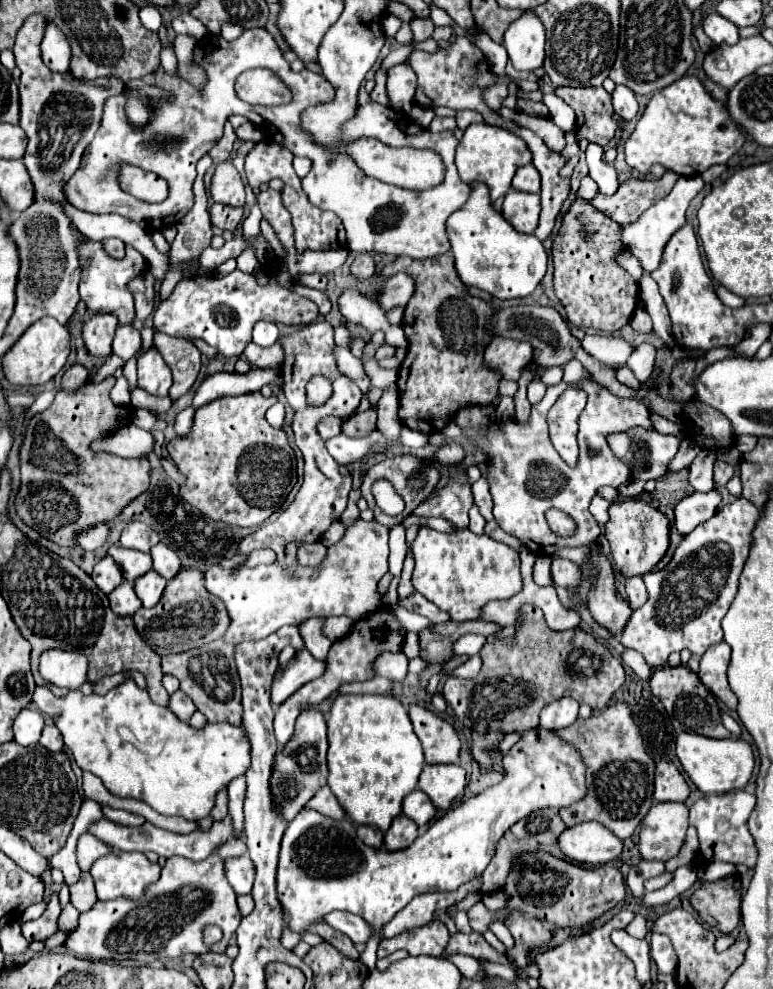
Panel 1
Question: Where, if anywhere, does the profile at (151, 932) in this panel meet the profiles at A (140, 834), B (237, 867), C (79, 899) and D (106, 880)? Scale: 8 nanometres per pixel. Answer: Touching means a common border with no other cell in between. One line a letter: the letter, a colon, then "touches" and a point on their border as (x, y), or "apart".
A: touches (189, 858)
B: touches (227, 880)
C: touches (90, 907)
D: touches (133, 899)

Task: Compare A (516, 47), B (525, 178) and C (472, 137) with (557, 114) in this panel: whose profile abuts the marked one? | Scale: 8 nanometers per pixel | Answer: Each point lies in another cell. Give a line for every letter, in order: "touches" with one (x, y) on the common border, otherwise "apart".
A: apart
B: apart
C: apart

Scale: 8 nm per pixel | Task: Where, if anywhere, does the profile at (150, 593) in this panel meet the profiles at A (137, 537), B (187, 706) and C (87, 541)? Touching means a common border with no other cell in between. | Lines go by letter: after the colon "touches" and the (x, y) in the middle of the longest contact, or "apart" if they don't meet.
A: apart
B: apart
C: apart

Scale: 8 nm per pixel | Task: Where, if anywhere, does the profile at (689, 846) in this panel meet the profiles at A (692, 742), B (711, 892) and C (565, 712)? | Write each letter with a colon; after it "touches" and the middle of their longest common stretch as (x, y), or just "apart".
A: apart
B: apart
C: apart

